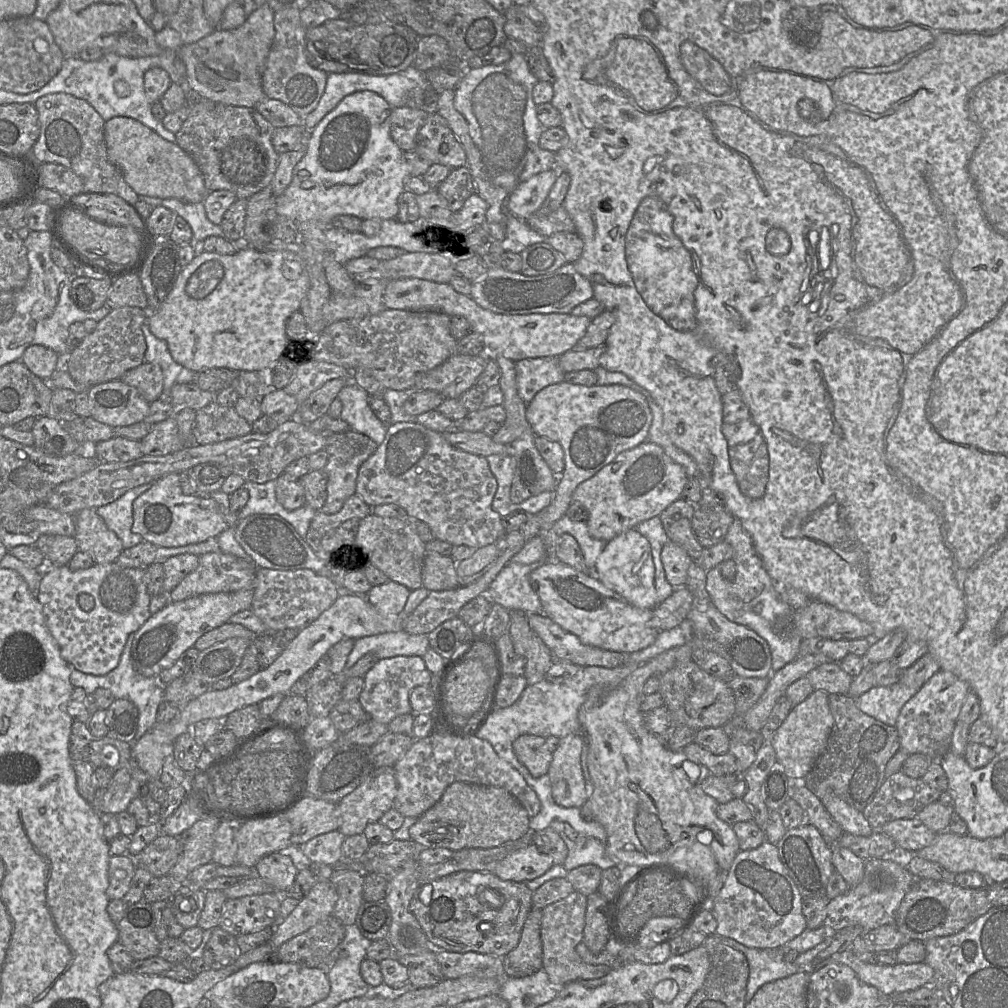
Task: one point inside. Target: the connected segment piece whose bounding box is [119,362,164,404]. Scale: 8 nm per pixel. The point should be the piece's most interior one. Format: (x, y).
(147, 378)

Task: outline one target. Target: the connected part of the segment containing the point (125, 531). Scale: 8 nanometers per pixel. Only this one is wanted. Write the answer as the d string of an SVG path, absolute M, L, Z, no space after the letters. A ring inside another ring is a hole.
M146 483L132 488L116 501L96 509L97 514L104 520L107 527L121 539L123 549L134 547L144 541L140 534L132 532L133 502L152 484Z

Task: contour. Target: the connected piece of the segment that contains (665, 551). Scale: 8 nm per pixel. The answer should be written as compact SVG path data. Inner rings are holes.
M667 541L661 550L661 561L667 581L676 589L685 586L693 559L679 545Z

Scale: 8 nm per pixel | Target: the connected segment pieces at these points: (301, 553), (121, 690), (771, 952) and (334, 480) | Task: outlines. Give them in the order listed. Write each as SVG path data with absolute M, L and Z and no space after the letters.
M221 489L210 493L220 506L228 528L234 528L235 539L251 557L257 568L275 570L310 569L319 575L332 579L329 563L321 559L309 546L306 539L301 537L295 528L279 515L253 514L239 519L230 509L229 495Z
M134 633L127 638L119 664L115 669L103 676L95 676L85 674L75 669L74 666L68 664L70 670L70 682L74 688L81 687L87 694L94 694L96 689L109 689L115 699L127 699L133 702L139 710L138 729L135 741L138 741L156 722L157 712L160 703L164 700L165 685L159 679L159 676L145 677L136 672L133 667L131 657L131 647L134 641Z
M720 937L720 941L742 952L749 965L746 1003L749 1002L757 990L766 983L788 977L795 973L805 971L812 973L815 969L810 966L798 966L794 962L784 960L784 951L780 948L758 949L743 945L729 938Z
M354 430L327 436L324 446L328 454L328 461L324 468L328 477L327 499L321 509L322 512L326 514L339 512L344 502L356 493L356 479L359 468L365 460L376 452L377 448L378 445L371 438Z

